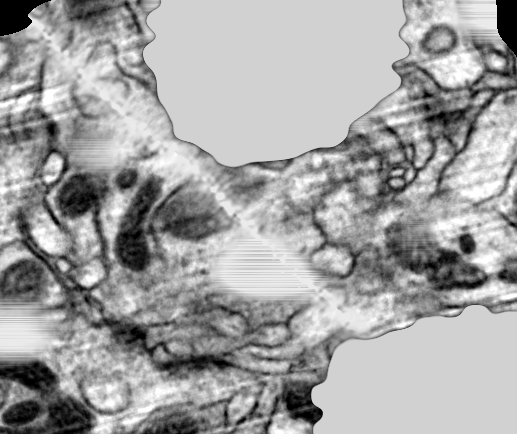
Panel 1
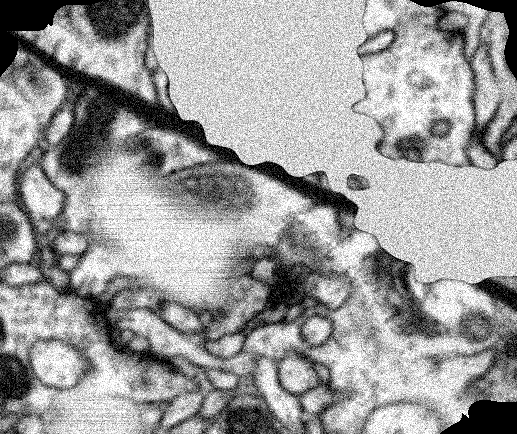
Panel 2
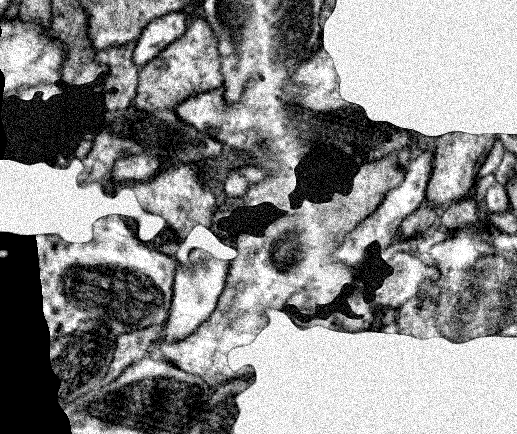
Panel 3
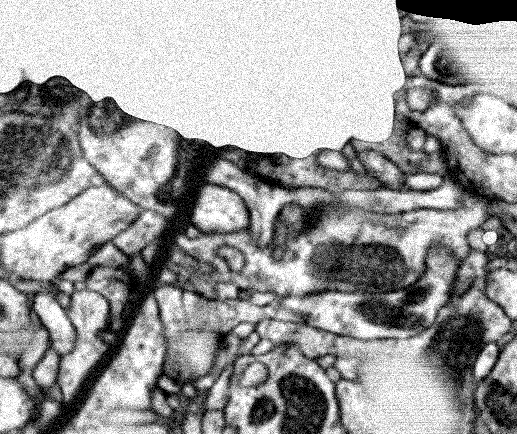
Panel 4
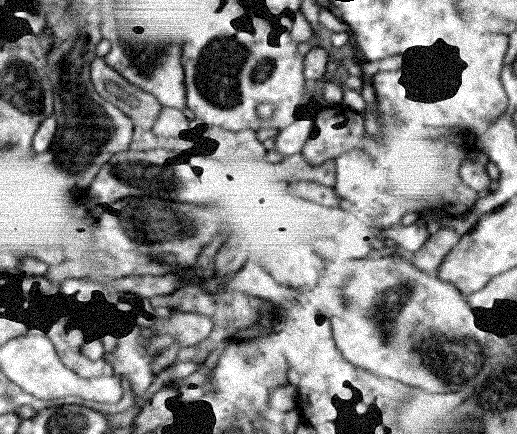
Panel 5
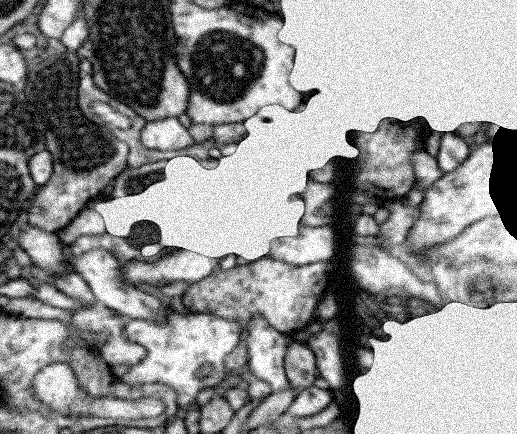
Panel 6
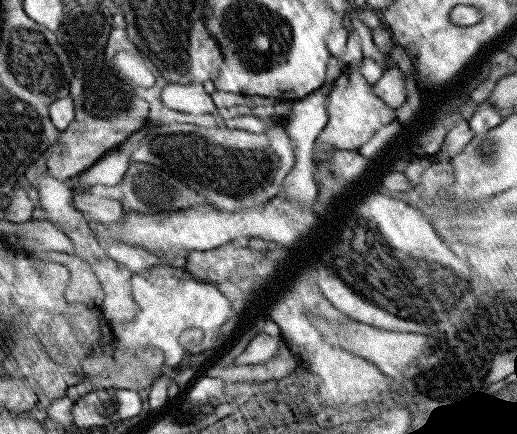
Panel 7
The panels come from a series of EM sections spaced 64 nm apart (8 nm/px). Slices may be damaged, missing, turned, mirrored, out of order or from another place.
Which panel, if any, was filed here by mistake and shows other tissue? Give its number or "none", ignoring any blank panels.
3

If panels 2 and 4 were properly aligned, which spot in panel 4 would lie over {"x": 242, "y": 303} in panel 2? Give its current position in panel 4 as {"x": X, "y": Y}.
{"x": 312, "y": 162}

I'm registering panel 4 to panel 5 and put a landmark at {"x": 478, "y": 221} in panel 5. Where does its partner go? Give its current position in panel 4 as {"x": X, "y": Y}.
{"x": 85, "y": 256}

